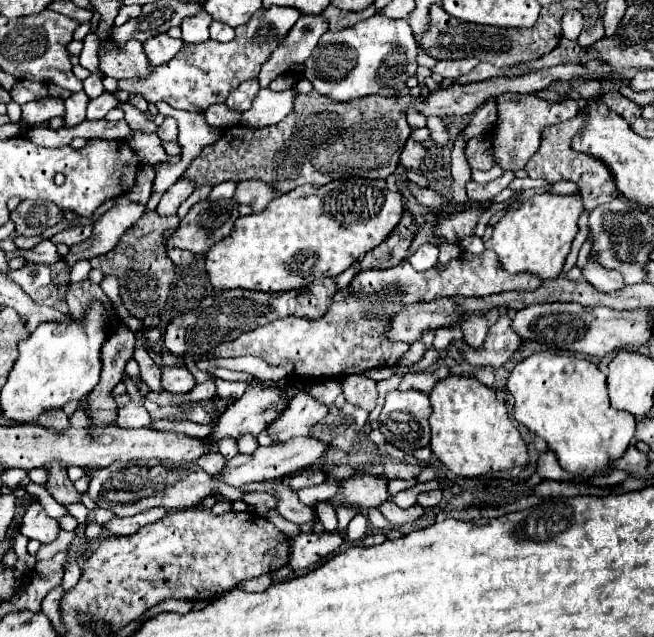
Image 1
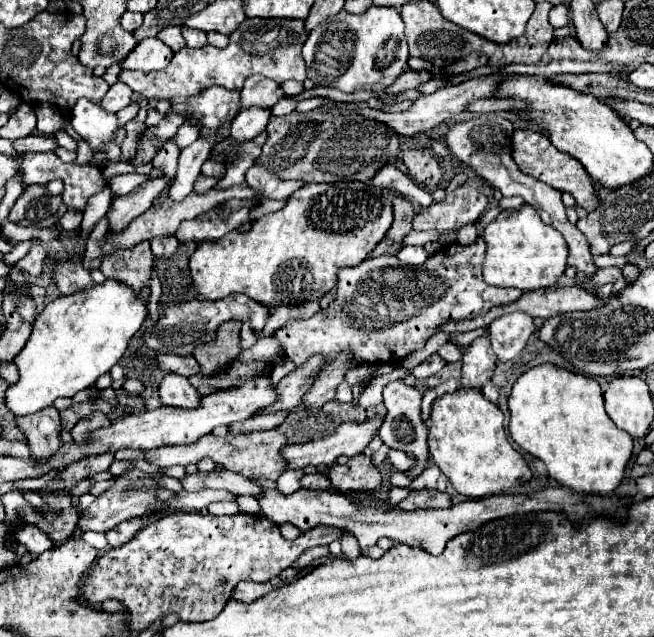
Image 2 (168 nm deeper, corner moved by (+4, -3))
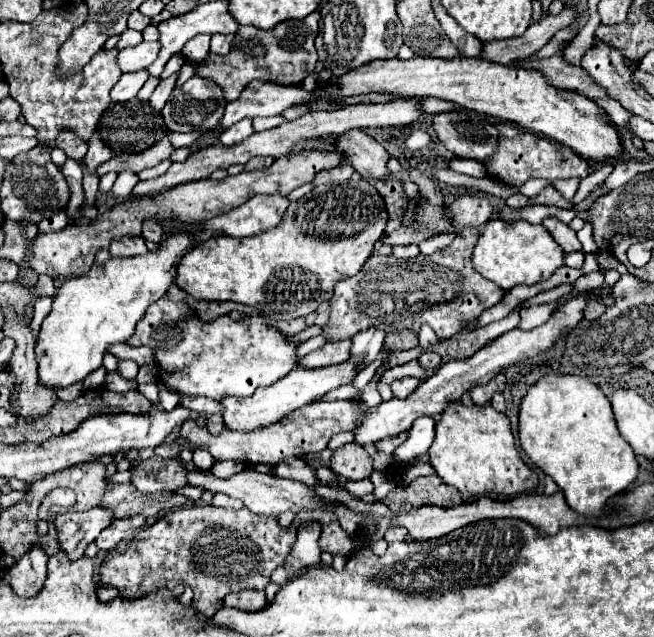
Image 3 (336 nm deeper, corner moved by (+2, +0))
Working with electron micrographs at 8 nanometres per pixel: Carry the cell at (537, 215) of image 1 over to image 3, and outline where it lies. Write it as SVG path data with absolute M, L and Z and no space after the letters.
M496 218L484 226L472 254L472 264L484 278L510 290L516 284L536 284L550 278L556 268L564 266L564 252L542 224L530 224L524 220L506 222Z

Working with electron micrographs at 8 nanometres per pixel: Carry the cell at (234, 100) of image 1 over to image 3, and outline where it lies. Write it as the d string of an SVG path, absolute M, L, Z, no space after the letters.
M192 76L184 86L174 88L170 100L162 108L162 118L168 130L172 132L204 132L218 124L218 120L222 118L224 106L226 106L226 100L222 96L222 88L218 88L214 82L206 78Z

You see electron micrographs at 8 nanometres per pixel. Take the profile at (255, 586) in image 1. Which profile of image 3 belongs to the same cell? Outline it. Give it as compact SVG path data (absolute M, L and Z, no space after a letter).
M242 590L236 594L228 594L224 598L224 604L246 610L246 612L256 612L266 606L266 594L264 590Z

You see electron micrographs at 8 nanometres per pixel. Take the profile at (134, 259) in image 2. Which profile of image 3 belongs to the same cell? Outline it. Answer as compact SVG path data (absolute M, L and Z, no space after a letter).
M126 238L126 240L116 240L110 244L110 256L112 258L130 258L138 254L146 254L146 242L144 238Z

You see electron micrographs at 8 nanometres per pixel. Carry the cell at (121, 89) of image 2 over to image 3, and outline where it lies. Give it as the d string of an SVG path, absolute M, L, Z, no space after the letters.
M140 70L140 72L132 72L132 74L122 74L122 78L118 80L118 84L112 88L110 96L112 96L112 102L116 104L126 104L130 102L138 90L142 88L142 84L148 80L148 72L146 70Z

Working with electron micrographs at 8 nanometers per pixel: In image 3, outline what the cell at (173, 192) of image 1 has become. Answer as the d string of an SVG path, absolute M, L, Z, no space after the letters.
M254 80L250 82L238 100L228 102L224 116L218 124L218 128L204 132L198 140L206 142L210 140L216 144L224 130L228 130L232 124L236 124L242 118L256 118L256 116L276 116L282 114L286 108L310 100L310 92L306 92L302 86L282 86L276 82L264 82Z

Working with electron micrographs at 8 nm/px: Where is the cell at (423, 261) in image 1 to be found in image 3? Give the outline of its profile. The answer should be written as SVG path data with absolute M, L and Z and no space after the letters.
M410 244L410 246L394 246L394 250L392 250L392 254L396 256L396 258L416 258L418 254L420 254L420 250L418 250L418 246L414 246L414 244Z

